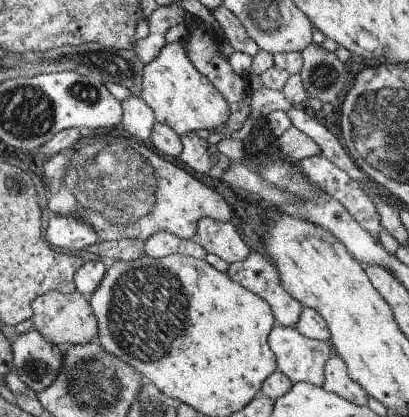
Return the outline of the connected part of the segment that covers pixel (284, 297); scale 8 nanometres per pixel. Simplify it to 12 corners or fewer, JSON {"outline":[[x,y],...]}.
{"outline":[[252,251],[230,279],[265,299],[276,323],[297,324],[303,305],[277,267]]}

